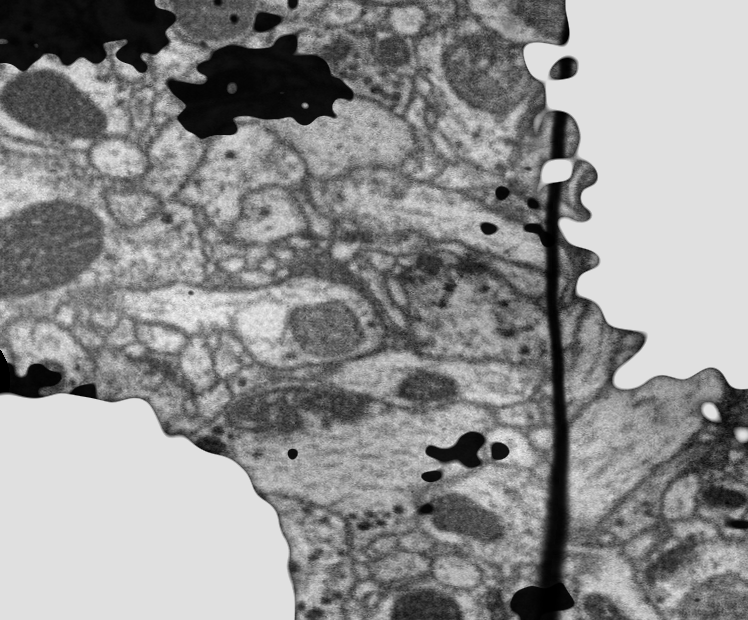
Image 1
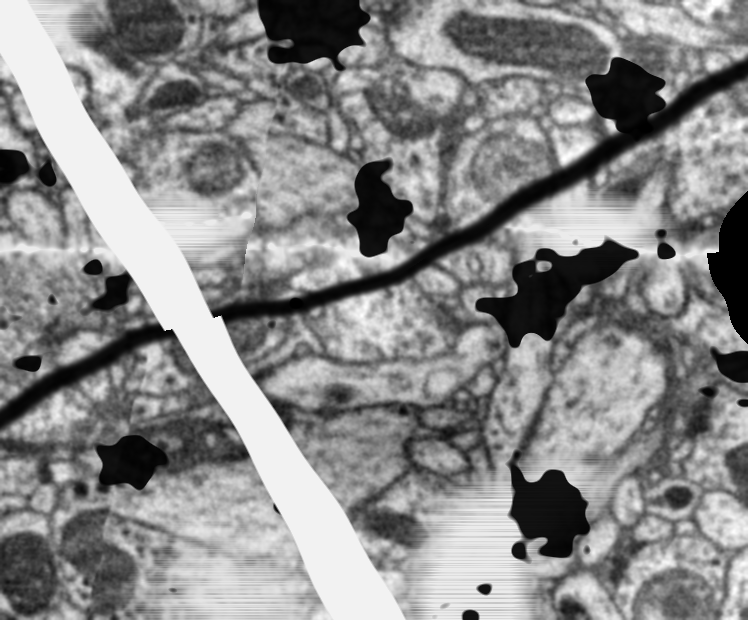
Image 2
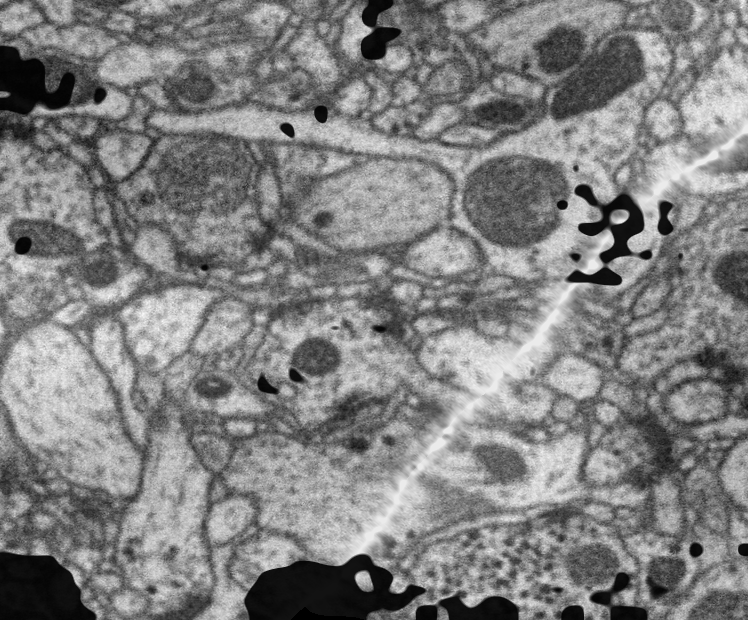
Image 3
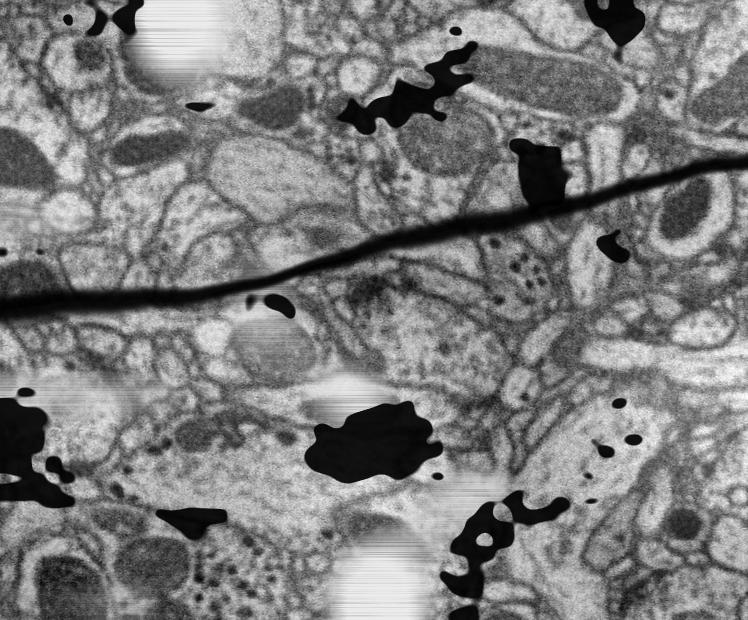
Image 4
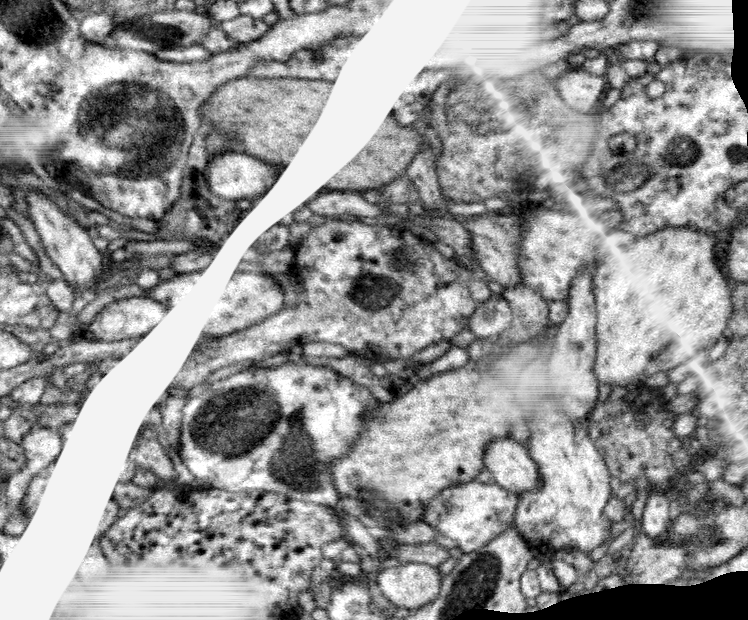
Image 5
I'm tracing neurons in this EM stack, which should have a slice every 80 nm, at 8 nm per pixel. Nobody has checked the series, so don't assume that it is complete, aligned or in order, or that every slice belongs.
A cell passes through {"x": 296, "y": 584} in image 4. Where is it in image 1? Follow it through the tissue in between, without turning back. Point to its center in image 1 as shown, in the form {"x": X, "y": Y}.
{"x": 399, "y": 565}

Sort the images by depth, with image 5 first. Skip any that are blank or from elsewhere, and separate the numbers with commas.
5, 3, 2, 1, 4

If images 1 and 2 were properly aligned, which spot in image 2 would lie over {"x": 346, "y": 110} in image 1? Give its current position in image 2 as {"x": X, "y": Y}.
{"x": 274, "y": 150}

